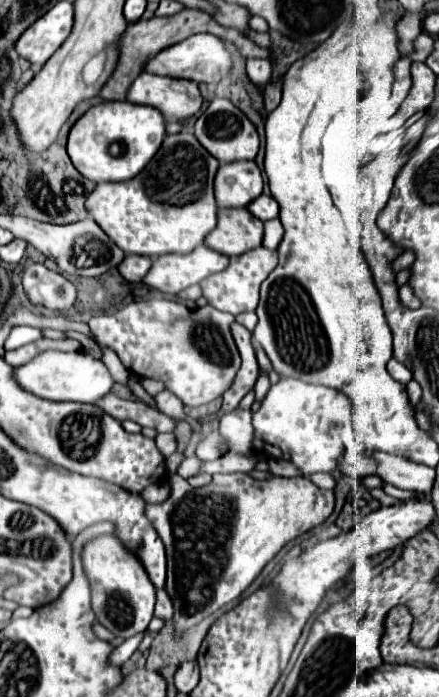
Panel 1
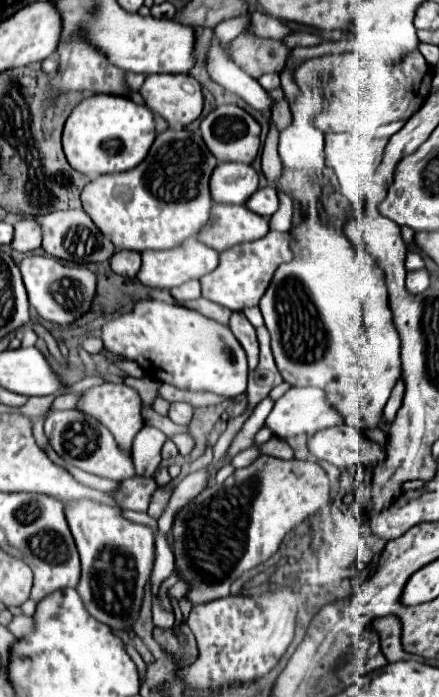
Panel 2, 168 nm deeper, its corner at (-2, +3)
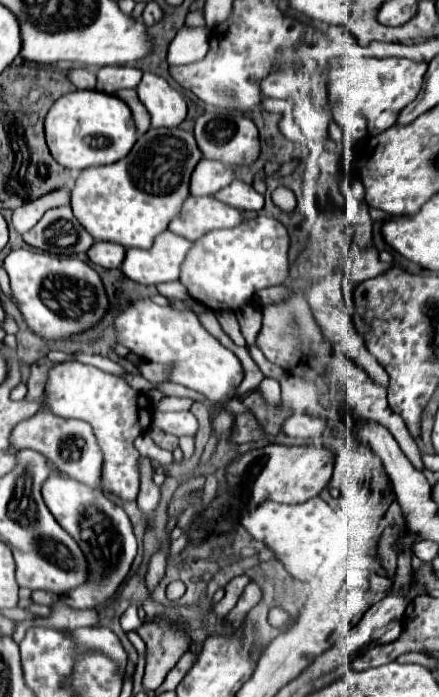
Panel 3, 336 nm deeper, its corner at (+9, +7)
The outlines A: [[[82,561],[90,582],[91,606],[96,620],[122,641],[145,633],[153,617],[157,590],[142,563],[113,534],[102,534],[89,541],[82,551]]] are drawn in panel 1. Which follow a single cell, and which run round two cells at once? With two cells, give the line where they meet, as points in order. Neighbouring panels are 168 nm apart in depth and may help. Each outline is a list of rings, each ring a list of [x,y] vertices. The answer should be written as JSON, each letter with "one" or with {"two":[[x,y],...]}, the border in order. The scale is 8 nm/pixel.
{"A":"one"}

